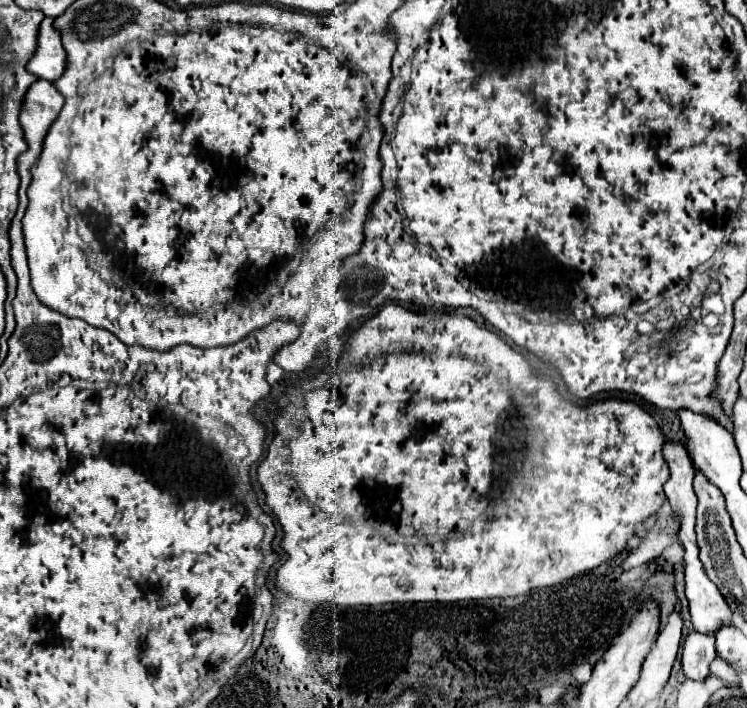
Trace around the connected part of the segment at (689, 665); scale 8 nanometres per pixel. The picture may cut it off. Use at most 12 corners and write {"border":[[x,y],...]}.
{"border":[[690,632],[682,652],[688,680],[710,678],[718,652],[712,636]]}

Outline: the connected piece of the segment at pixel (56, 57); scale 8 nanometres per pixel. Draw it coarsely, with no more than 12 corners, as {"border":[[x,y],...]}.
{"border":[[44,18],[28,70],[58,80],[66,70],[62,34]]}

